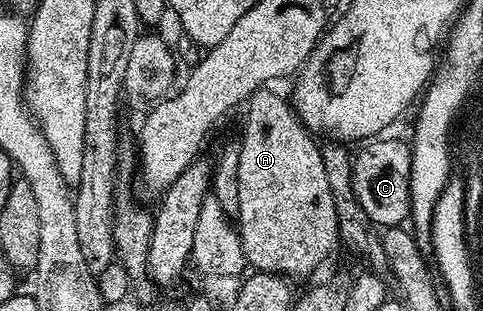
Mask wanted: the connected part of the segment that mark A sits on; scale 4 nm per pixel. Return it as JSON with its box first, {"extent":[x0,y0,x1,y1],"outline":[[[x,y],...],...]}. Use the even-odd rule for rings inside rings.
{"extent":[238,88,341,279],"outline":[[[265,88],[256,91],[246,103],[248,111],[244,114],[244,135],[238,138],[240,155],[238,156],[238,233],[240,235],[240,250],[246,261],[252,265],[251,269],[256,272],[266,274],[283,274],[289,279],[304,278],[307,274],[312,274],[332,253],[335,252],[336,246],[341,245],[340,229],[338,228],[338,216],[334,212],[334,196],[330,196],[330,184],[326,180],[326,168],[322,164],[320,155],[322,146],[318,141],[315,142],[313,135],[305,129],[300,118],[297,117],[296,111],[292,109],[287,97],[279,98],[275,94],[275,89]]]}

